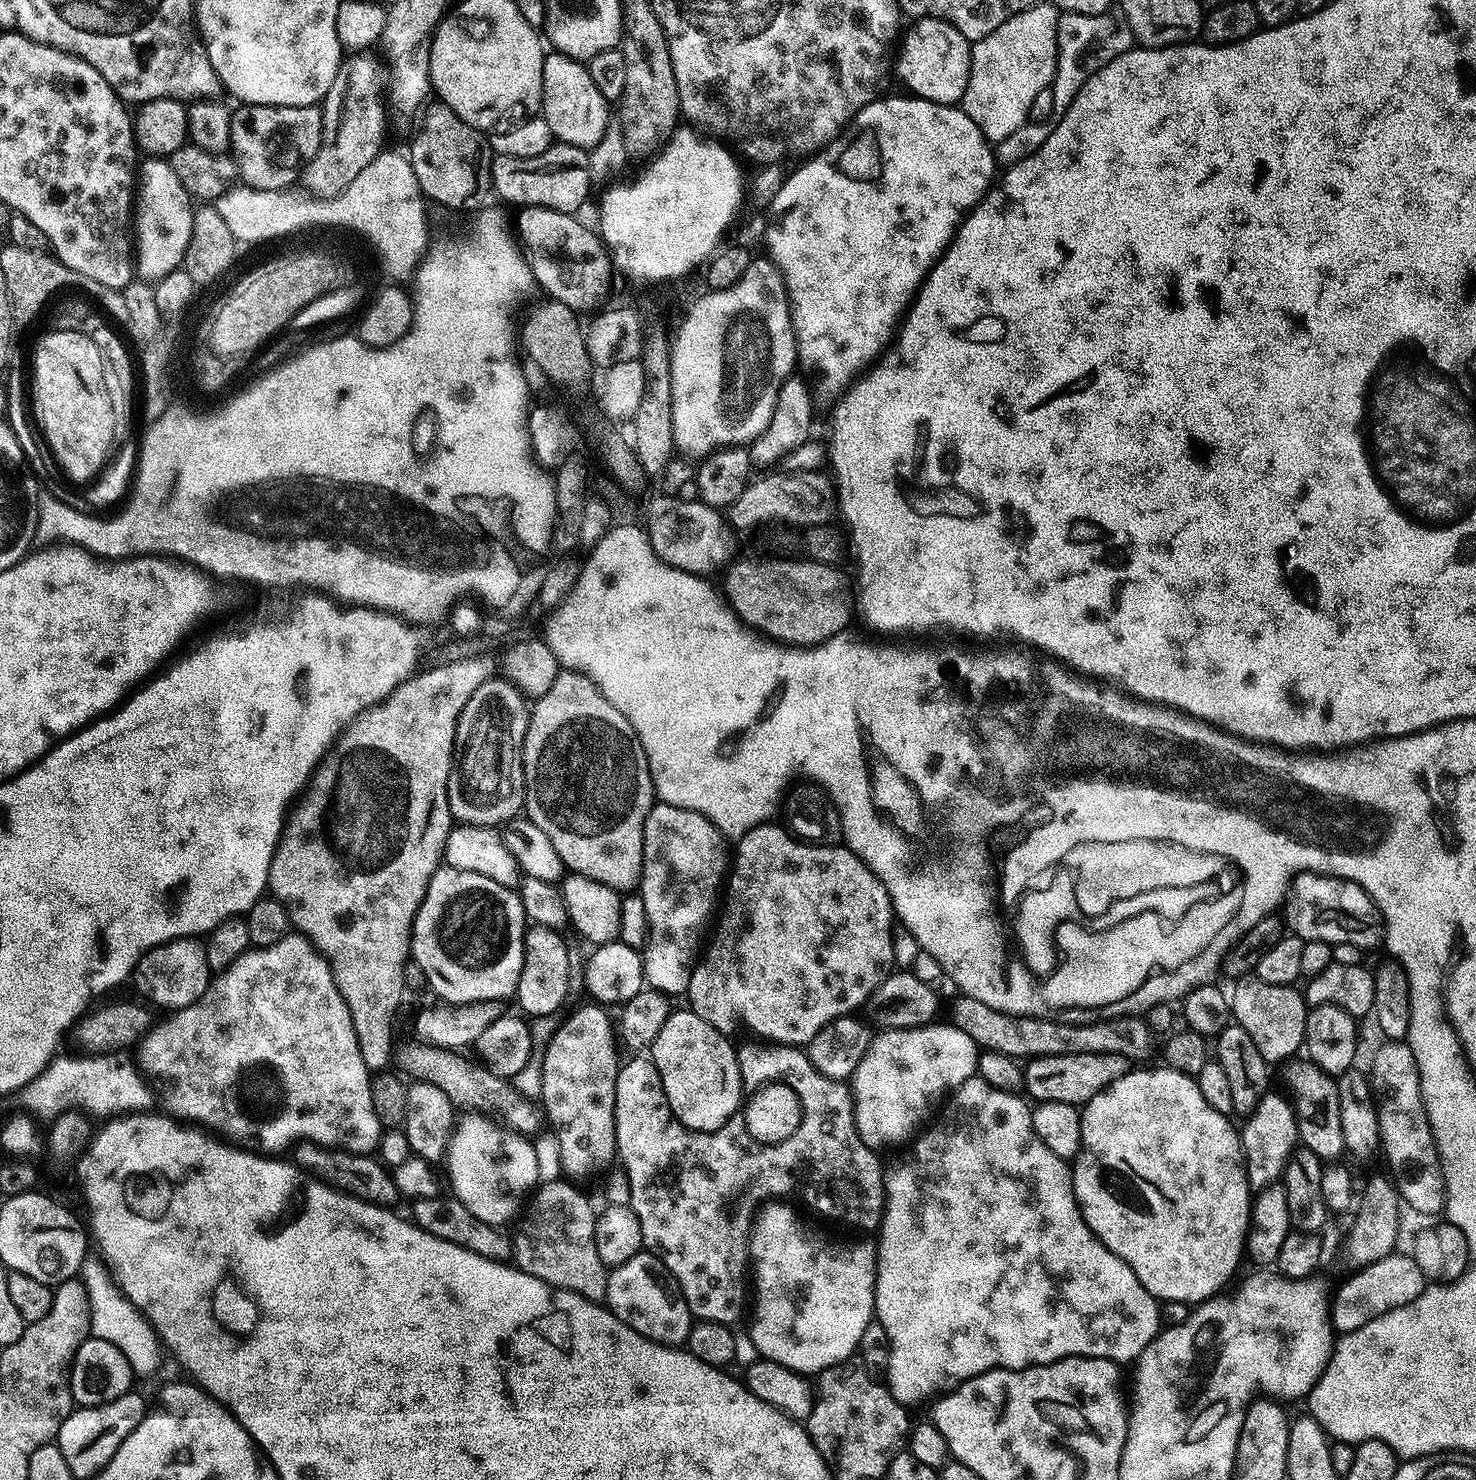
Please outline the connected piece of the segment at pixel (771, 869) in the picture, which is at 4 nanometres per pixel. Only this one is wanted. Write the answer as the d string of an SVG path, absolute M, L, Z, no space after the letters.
M776 822L760 824L757 828L750 829L746 835L741 836L736 848L736 861L730 864L730 875L726 880L726 891L722 896L722 910L715 921L714 931L703 949L702 955L696 961L692 970L689 986L686 991L687 1003L694 1014L714 1026L714 1030L725 1034L732 1034L739 1024L745 1024L756 1037L764 1042L771 1042L776 1046L807 1046L818 1034L818 1030L828 1027L840 1016L855 1013L855 1008L867 1005L873 994L880 987L887 976L894 971L894 913L892 899L882 886L876 875L858 859L847 846L833 846L830 844L809 844L792 835L787 827L779 828Z

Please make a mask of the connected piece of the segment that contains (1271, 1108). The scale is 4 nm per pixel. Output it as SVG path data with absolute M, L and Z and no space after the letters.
M1275 1090L1265 1092L1255 1109L1247 1113L1248 1120L1239 1129L1247 1186L1252 1190L1266 1188L1283 1177L1288 1160L1298 1147L1300 1135L1296 1125L1296 1110L1287 1095Z

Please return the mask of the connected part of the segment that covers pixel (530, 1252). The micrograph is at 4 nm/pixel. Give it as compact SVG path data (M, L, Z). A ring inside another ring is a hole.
M564 1178L541 1183L531 1193L523 1213L524 1221L517 1226L516 1237L510 1240L510 1260L515 1267L552 1288L600 1302L606 1294L610 1269L598 1258L598 1246L594 1246L598 1212L574 1185L567 1182L572 1183Z

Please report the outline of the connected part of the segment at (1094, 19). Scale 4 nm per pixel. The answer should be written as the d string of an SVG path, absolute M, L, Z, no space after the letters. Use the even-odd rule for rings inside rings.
M1063 13L1057 22L1056 36L1056 72L1050 87L1053 101L1070 102L1086 86L1086 82L1102 66L1114 62L1124 52L1134 47L1132 32L1123 19L1112 17L1112 14L1103 16L1087 16L1086 14Z

